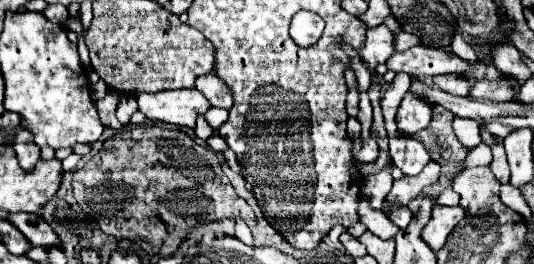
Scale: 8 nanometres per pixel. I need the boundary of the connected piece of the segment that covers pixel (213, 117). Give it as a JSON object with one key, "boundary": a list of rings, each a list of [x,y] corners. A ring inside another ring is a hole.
{"boundary":[[[211,108],[209,110],[209,114],[205,114],[205,120],[215,128],[215,130],[219,130],[219,126],[221,124],[225,124],[227,122],[227,110],[221,110],[221,108]]]}

